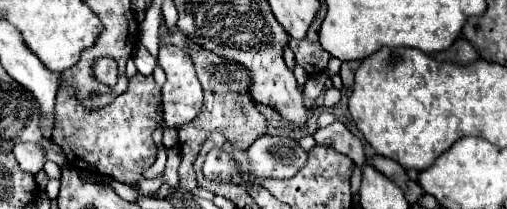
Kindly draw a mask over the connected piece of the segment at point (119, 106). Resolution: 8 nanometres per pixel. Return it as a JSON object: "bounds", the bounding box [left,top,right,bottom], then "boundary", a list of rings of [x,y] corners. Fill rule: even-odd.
{"bounds":[53,74,161,184],"boundary":[[[143,74],[129,78],[129,88],[99,110],[85,110],[79,102],[75,102],[75,98],[71,98],[71,90],[59,90],[53,142],[63,148],[71,166],[107,174],[119,182],[131,184],[155,162],[157,146],[151,132],[161,122],[161,114],[157,114],[159,100],[161,90],[155,86],[155,80],[143,78]]]}

